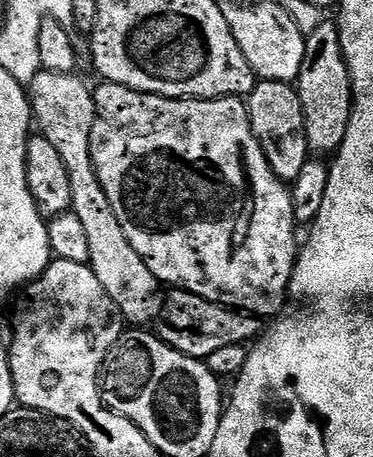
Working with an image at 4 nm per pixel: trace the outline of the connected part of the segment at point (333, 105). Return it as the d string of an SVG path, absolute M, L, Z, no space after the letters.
M326 23L318 27L318 31L307 34L306 40L308 46L298 88L306 119L308 147L313 154L332 155L340 148L342 139L346 139L346 127L350 127L352 76L342 51L340 30L335 24Z

